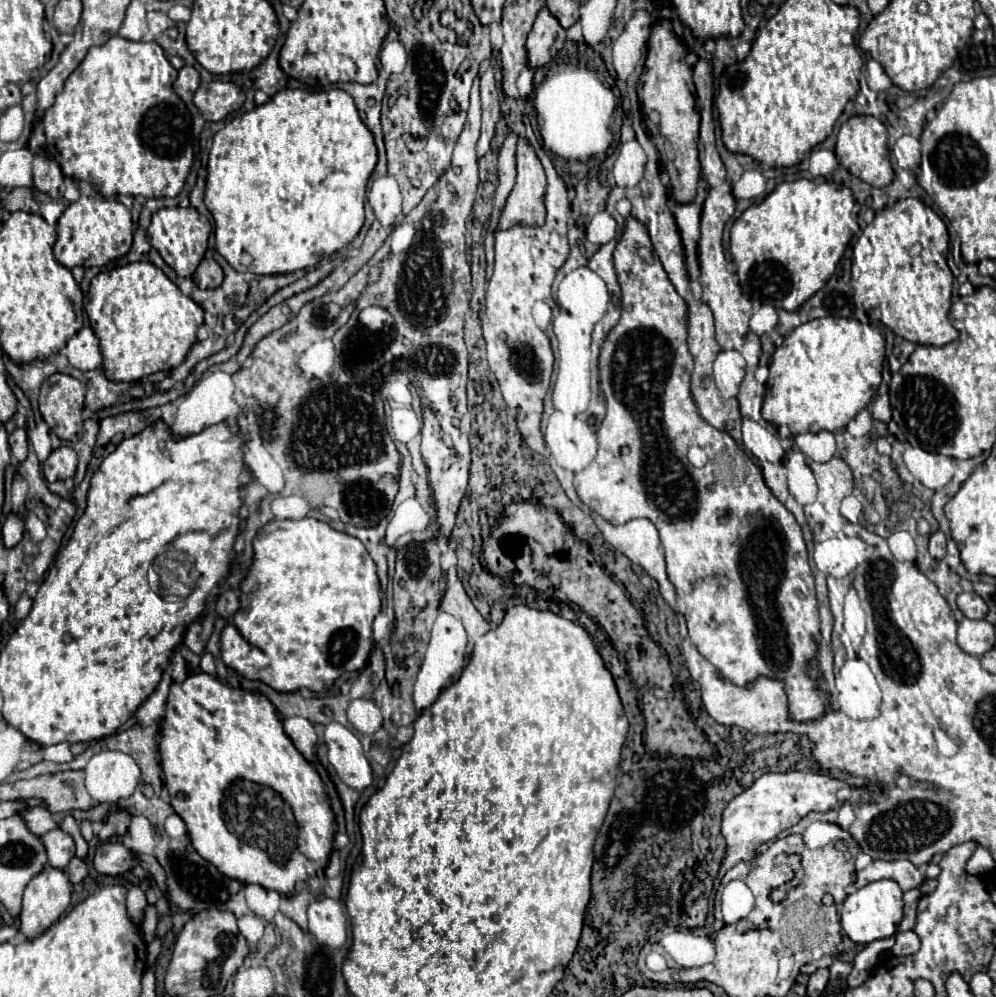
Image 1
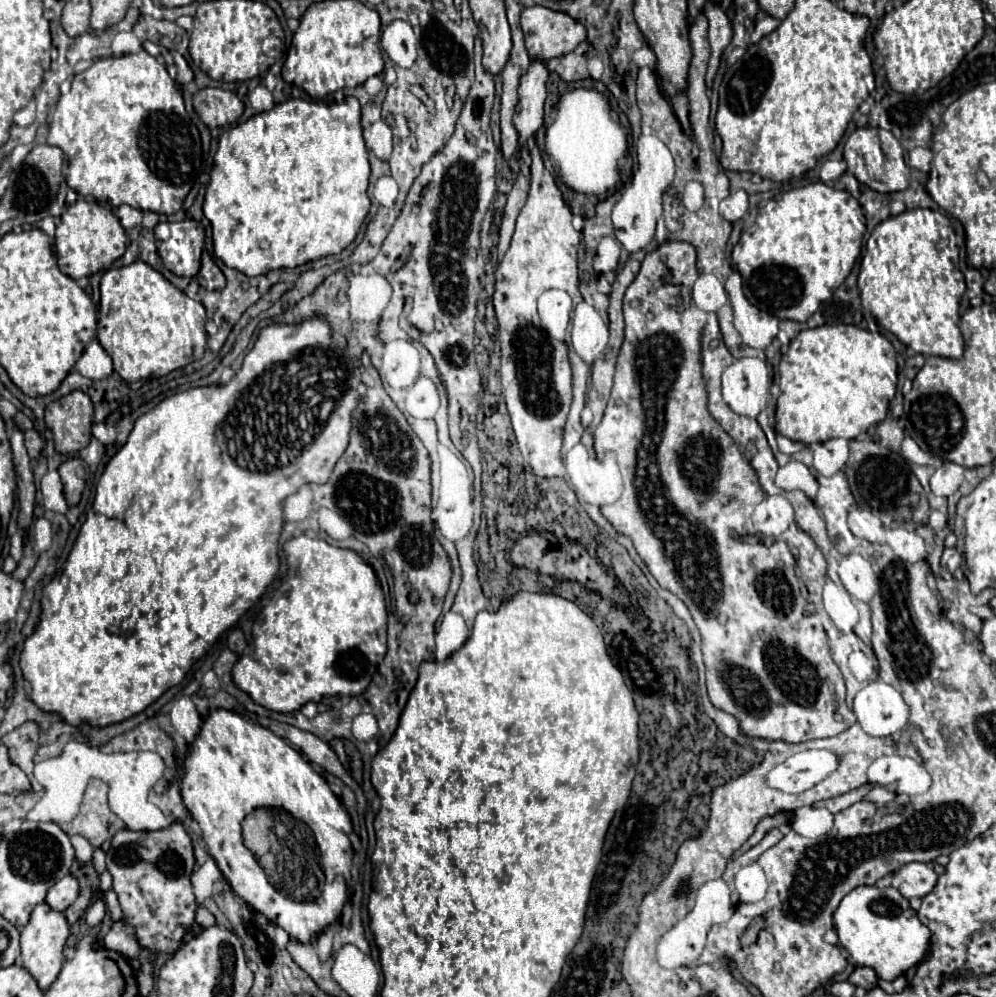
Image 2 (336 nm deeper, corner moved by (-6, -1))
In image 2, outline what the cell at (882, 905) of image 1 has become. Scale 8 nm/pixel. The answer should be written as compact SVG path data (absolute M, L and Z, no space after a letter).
M858 886L846 894L834 912L834 928L840 946L848 950L850 960L858 966L870 966L878 978L894 980L910 966L918 964L930 942L930 930L918 920L908 900L892 886L878 890L874 886Z

